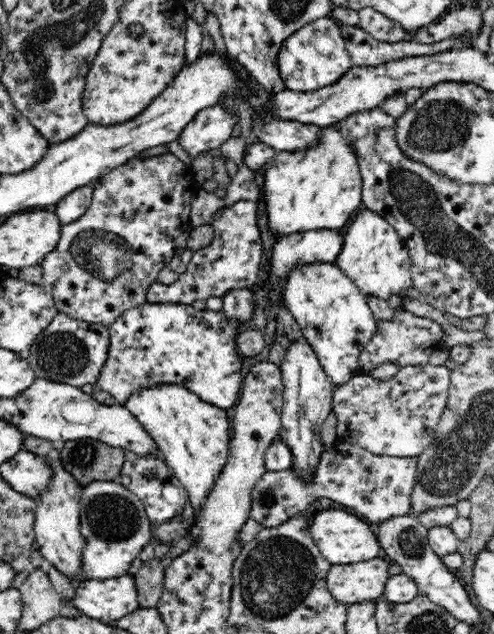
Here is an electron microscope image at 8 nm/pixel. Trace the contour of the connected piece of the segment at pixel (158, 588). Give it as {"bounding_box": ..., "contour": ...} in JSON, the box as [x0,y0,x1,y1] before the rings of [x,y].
{"bounding_box":[134,559,165,607],"contour":[[[160,559],[144,561],[143,567],[134,575],[140,607],[157,607],[163,594],[165,569]]]}

